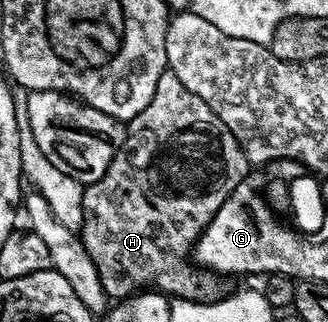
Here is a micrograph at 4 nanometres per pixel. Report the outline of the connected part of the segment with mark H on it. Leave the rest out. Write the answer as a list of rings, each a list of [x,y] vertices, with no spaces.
[[[172,72],[159,76],[151,104],[128,123],[125,142],[117,149],[107,172],[103,172],[98,182],[85,186],[85,219],[79,237],[99,272],[106,295],[113,300],[124,300],[152,288],[174,299],[216,299],[218,275],[204,268],[194,268],[187,261],[187,255],[227,196],[235,192],[240,182],[246,181],[248,170],[251,170],[251,163],[239,140],[235,140],[227,124],[215,116],[213,109],[187,89],[179,76]]]

